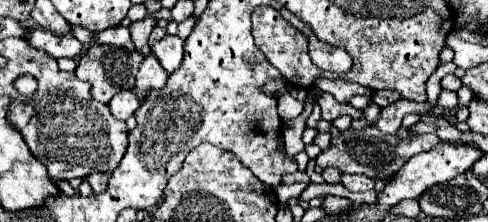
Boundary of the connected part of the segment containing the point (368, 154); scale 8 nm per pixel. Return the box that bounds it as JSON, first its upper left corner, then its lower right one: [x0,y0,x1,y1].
[315,125,439,181]

